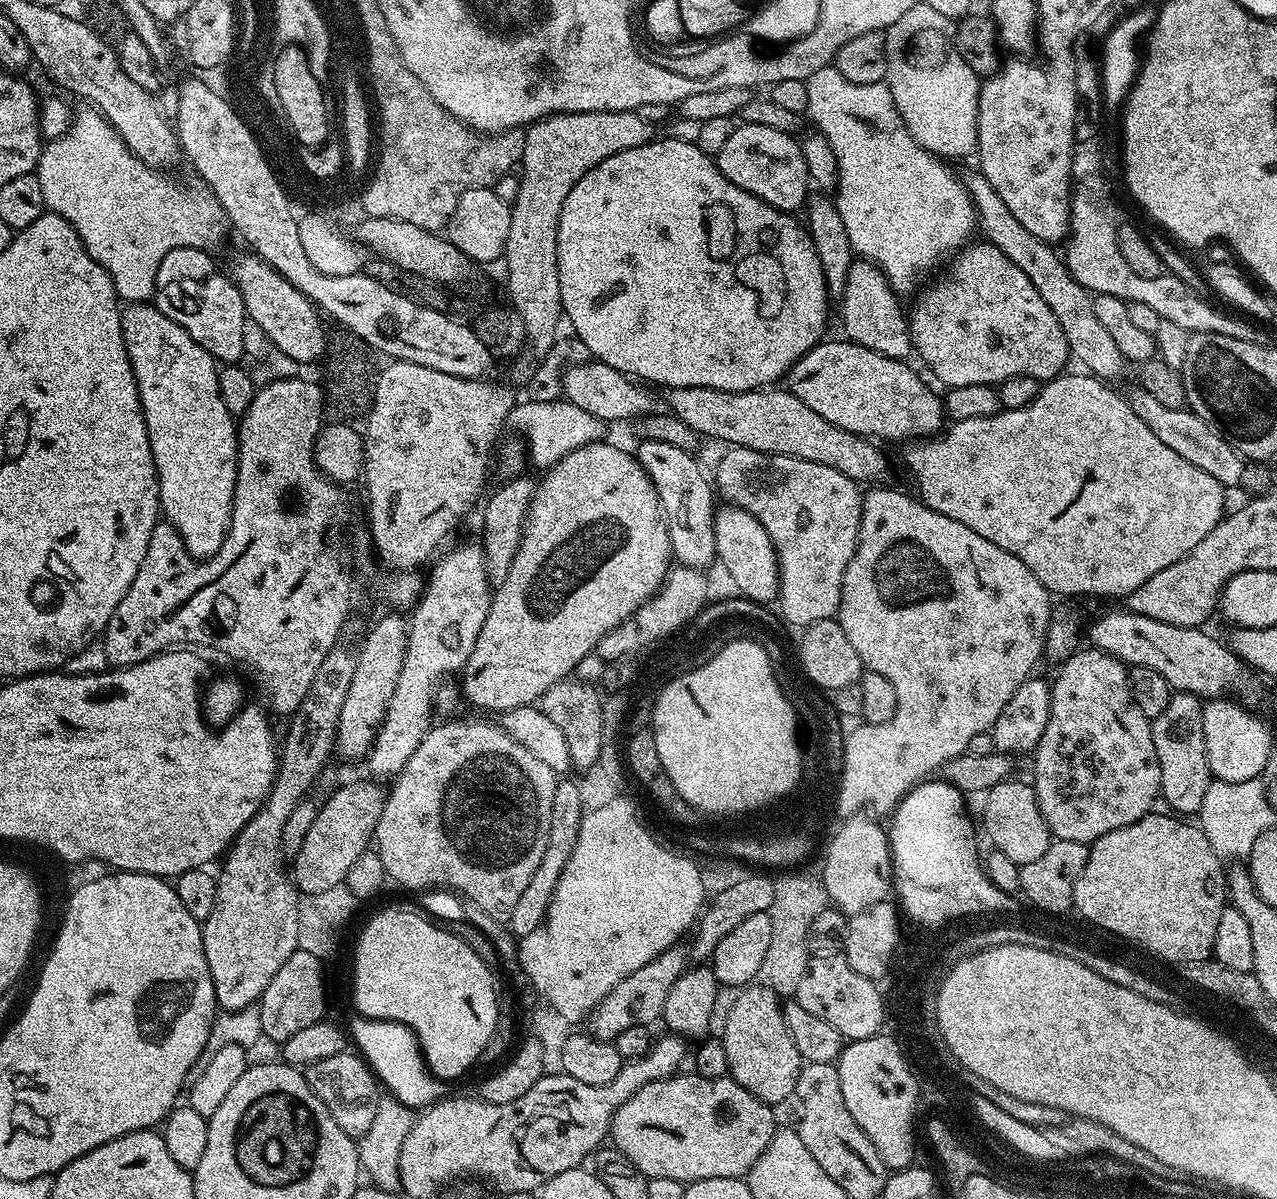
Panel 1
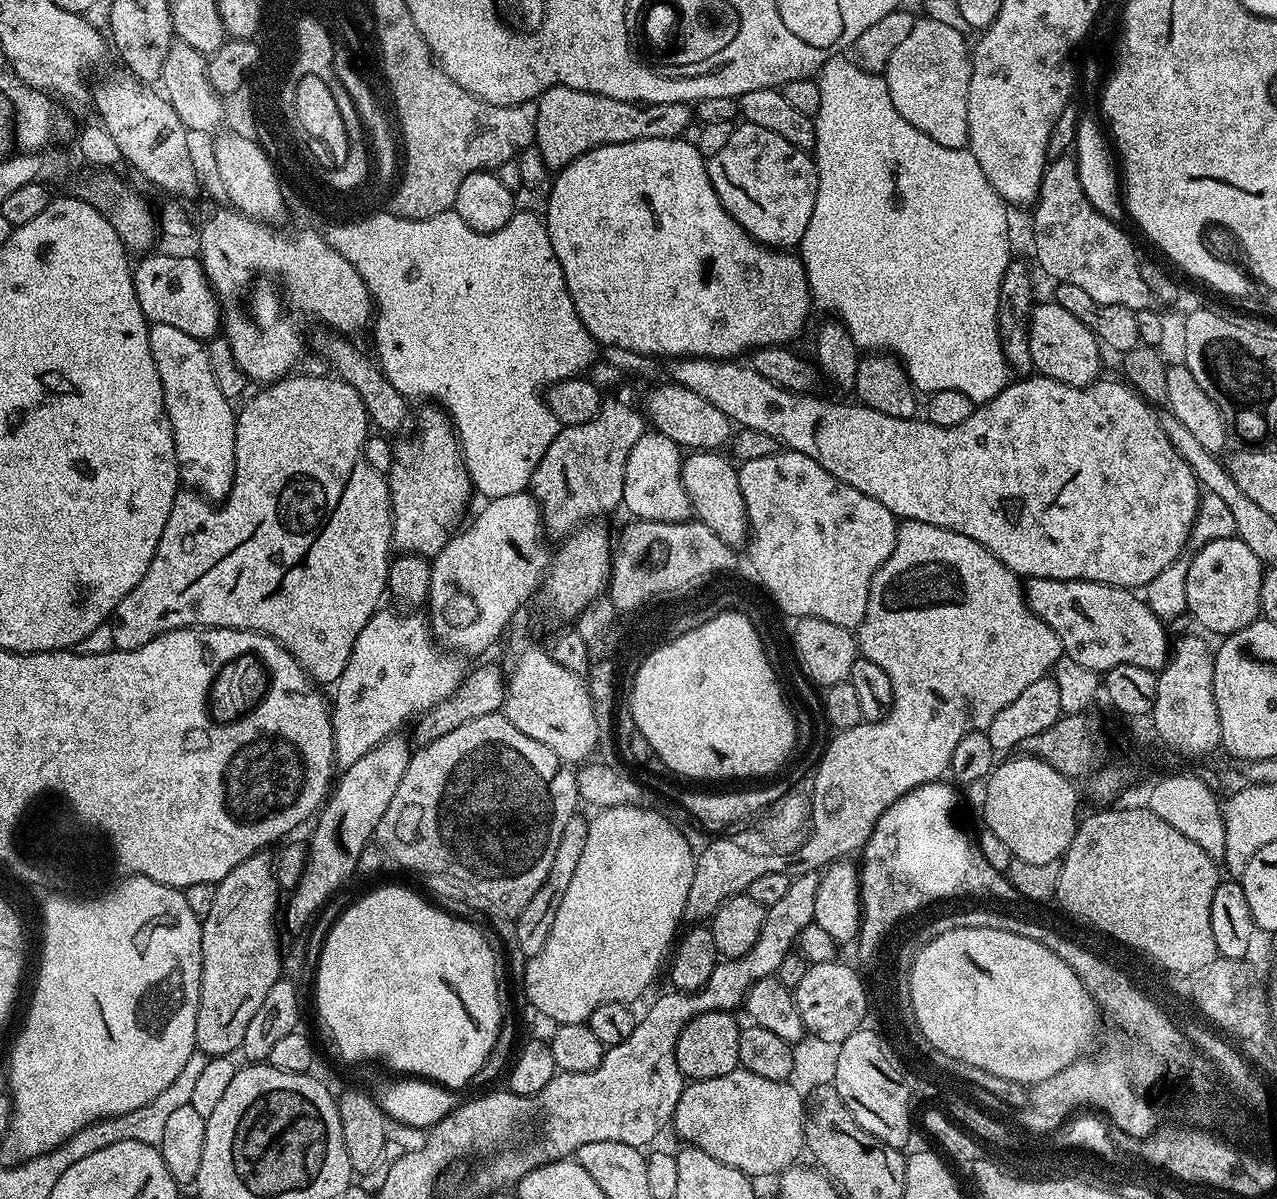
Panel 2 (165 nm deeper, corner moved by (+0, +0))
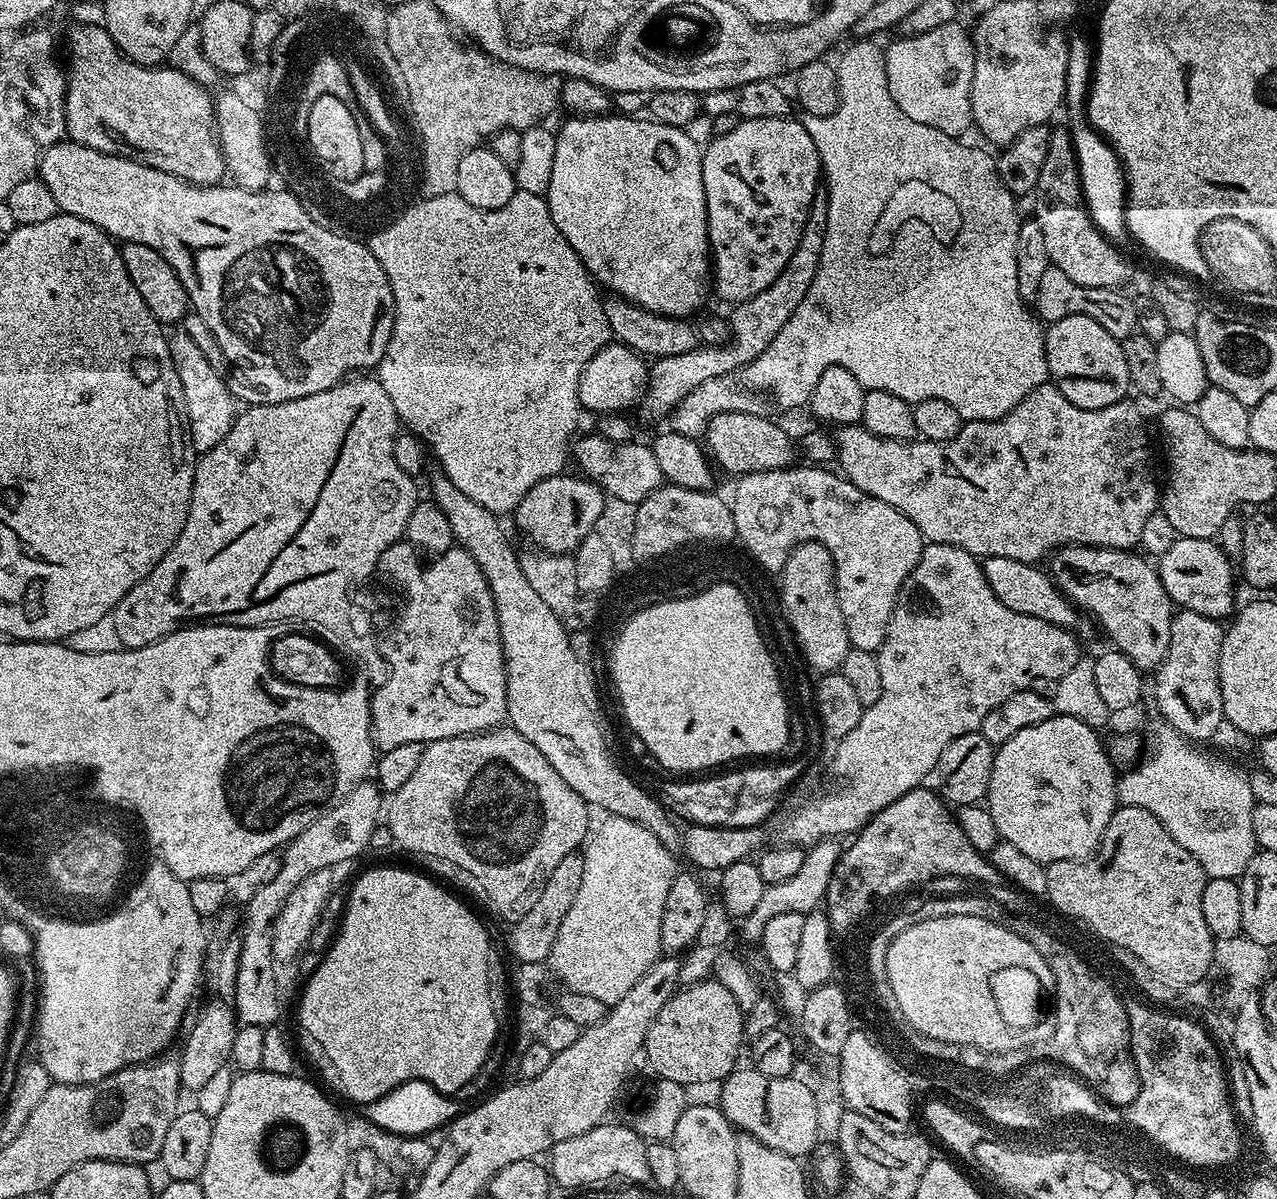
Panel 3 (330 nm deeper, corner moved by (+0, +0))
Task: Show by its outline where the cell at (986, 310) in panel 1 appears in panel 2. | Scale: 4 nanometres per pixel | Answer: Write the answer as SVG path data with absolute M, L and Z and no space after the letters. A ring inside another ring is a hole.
M1055 302L1037 303L1028 320L1032 367L1039 375L1049 376L1058 382L1066 382L1075 388L1084 388L1101 379L1100 352L1102 345L1091 330L1074 314L1062 310Z

